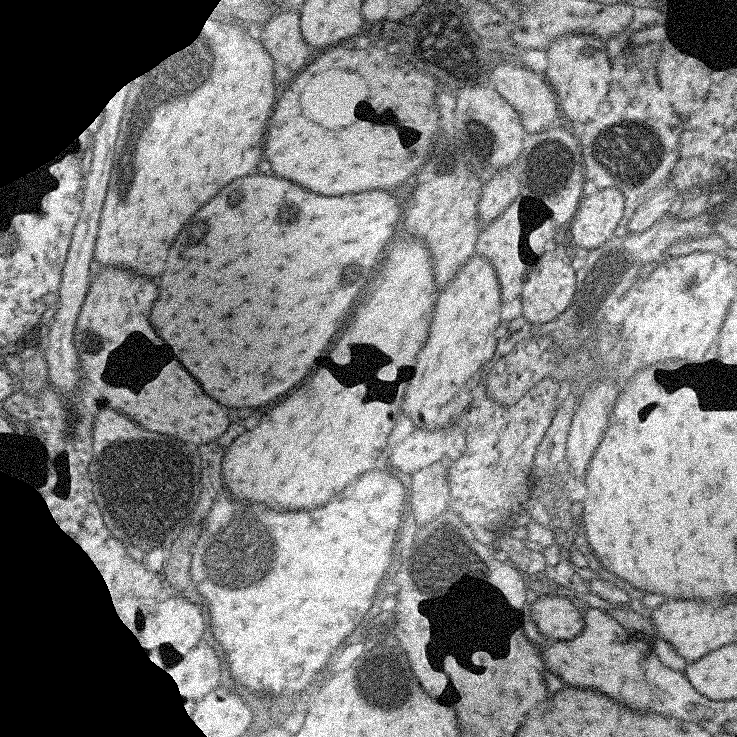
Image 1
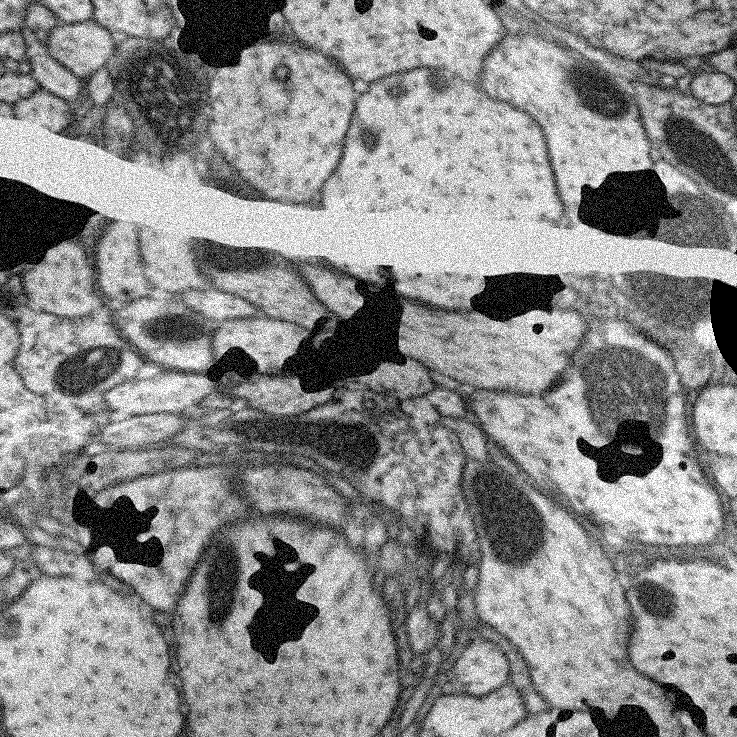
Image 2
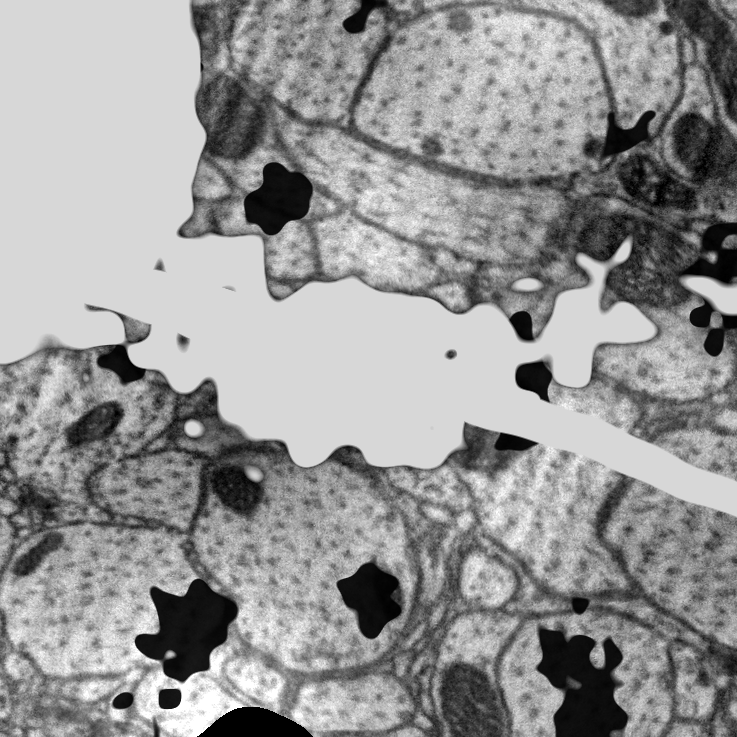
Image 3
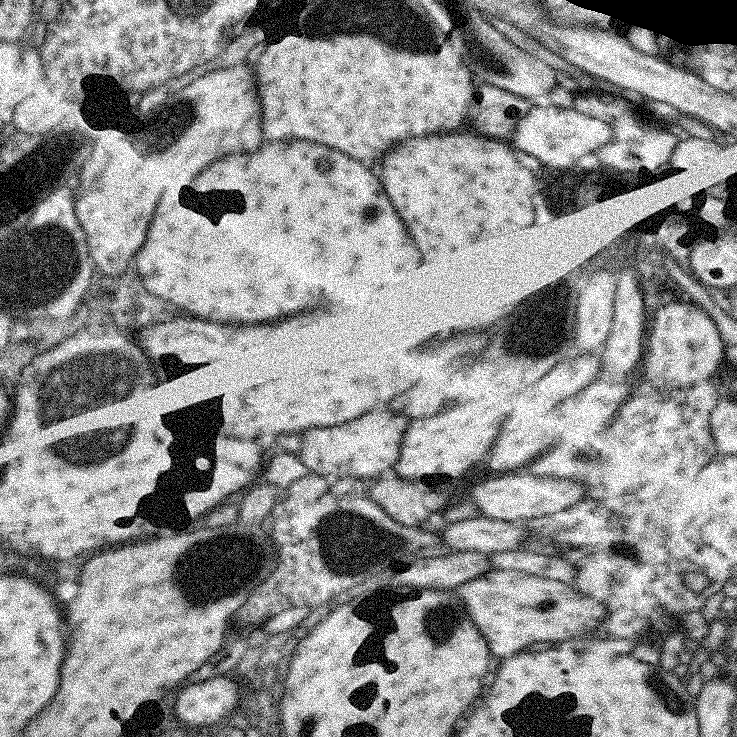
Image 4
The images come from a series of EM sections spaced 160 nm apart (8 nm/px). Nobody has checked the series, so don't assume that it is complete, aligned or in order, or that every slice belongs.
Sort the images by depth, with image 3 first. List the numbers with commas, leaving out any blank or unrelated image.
3, 4, 2, 1

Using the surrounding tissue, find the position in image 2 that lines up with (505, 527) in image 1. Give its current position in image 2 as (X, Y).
(462, 539)

